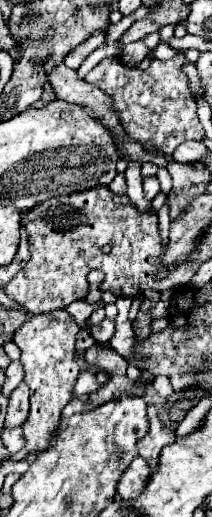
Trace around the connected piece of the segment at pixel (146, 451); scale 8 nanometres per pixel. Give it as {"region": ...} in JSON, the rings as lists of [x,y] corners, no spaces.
{"region":[[[156,406],[148,408],[148,418],[150,418],[150,430],[144,438],[140,438],[138,444],[138,452],[144,460],[148,460],[150,468],[156,470],[158,468],[158,458],[160,452],[166,444],[172,444],[176,440],[174,430],[170,430],[158,416],[156,416]]]}

